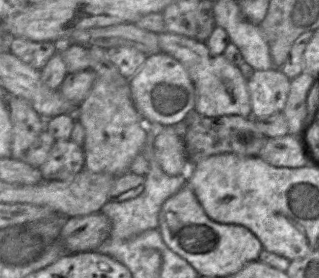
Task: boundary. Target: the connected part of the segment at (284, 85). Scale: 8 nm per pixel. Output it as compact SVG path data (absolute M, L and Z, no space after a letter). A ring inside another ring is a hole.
M280 68L256 70L247 81L252 118L267 118L282 112L290 90L291 80Z

